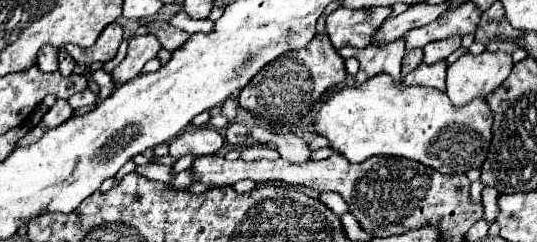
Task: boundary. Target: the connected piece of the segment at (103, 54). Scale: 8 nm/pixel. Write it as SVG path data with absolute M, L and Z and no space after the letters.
M114 22L110 24L110 28L106 28L106 32L102 32L102 36L96 40L94 46L78 48L78 50L76 46L66 46L66 50L78 64L90 66L92 62L110 62L116 56L122 40L124 40L122 26Z

